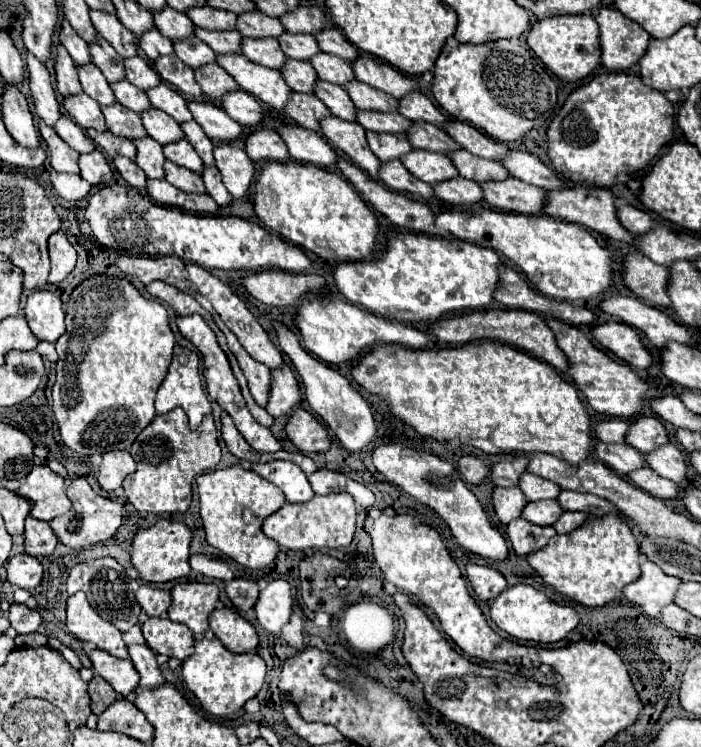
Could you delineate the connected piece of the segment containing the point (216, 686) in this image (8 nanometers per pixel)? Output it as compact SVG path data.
M202 638L194 642L194 654L182 664L182 676L186 686L200 700L202 708L214 716L226 716L228 712L240 710L246 700L254 698L266 678L266 662L256 652L234 654L222 646L218 638Z

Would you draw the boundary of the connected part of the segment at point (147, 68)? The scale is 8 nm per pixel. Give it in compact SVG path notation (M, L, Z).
M140 56L136 58L126 58L124 60L124 68L126 68L126 80L130 84L134 84L136 88L140 90L150 90L150 88L156 88L162 80L160 76L156 74L156 70Z

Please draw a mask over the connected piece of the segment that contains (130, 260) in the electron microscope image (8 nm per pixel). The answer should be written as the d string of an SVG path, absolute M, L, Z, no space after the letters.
M120 256L116 260L116 266L124 274L138 278L142 284L162 280L180 288L180 258L178 256L152 256L152 258Z

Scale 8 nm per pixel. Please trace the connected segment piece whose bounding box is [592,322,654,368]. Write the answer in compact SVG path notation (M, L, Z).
M622 322L596 324L592 334L606 350L610 350L616 358L634 368L650 368L654 364L654 356L648 352L638 332L628 324Z

